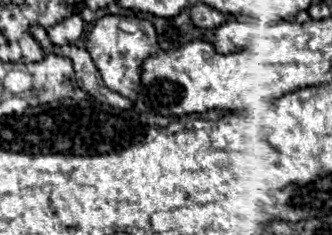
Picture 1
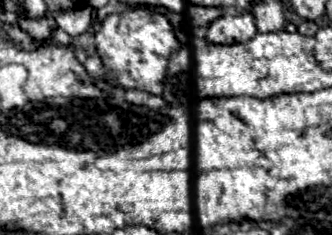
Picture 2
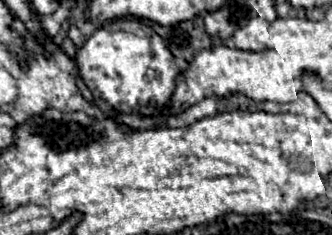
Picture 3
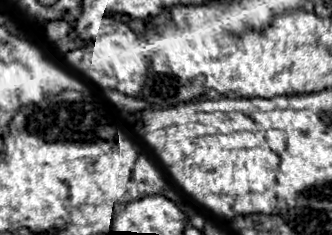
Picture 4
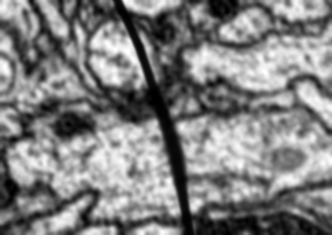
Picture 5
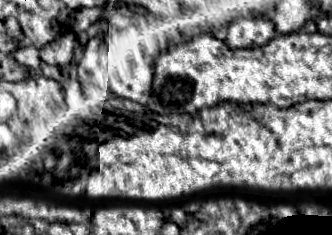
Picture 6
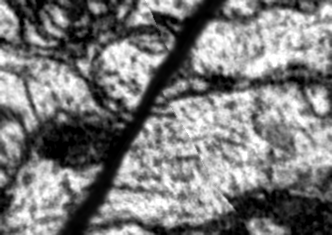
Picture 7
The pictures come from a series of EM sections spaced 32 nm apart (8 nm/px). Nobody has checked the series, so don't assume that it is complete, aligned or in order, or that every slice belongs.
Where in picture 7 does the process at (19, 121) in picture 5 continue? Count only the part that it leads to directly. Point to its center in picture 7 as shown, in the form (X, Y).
(9, 147)

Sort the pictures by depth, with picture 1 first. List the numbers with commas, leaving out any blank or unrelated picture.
1, 6, 2, 4, 7, 3, 5

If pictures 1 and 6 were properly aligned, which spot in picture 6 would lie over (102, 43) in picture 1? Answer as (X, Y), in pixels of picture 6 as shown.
(94, 72)

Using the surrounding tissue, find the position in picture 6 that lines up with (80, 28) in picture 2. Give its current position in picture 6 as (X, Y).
(61, 57)

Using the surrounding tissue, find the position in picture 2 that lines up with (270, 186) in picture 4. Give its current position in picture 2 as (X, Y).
(259, 190)

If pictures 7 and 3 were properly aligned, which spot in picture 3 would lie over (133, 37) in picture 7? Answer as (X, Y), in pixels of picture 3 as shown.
(115, 25)

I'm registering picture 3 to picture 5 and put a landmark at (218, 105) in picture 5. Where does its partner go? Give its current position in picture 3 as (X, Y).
(238, 109)

